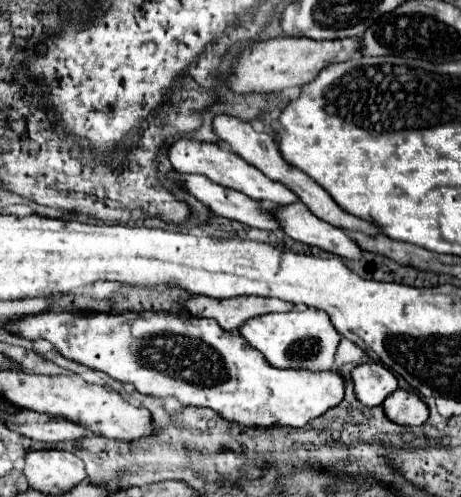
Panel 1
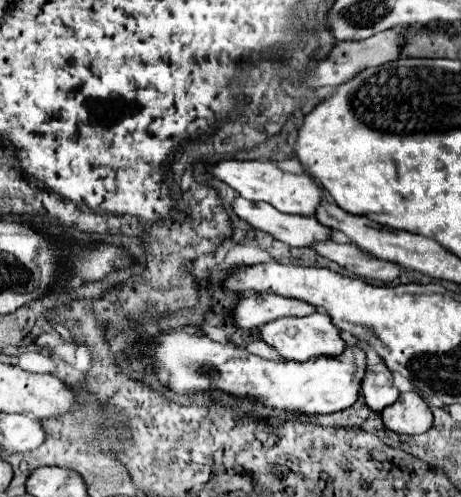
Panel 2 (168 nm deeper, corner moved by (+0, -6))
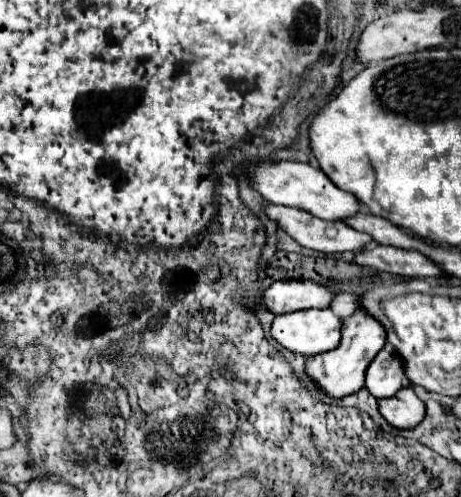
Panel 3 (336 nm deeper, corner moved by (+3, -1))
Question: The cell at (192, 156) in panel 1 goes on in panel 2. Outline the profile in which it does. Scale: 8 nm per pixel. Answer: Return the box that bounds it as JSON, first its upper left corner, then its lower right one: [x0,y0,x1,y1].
[206,159,322,215]

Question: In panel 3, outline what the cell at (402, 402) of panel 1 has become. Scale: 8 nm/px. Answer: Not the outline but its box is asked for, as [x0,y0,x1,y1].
[377,386,425,428]

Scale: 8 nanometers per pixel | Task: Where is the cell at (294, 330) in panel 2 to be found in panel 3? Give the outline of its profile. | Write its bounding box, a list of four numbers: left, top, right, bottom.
[271,308,341,356]

